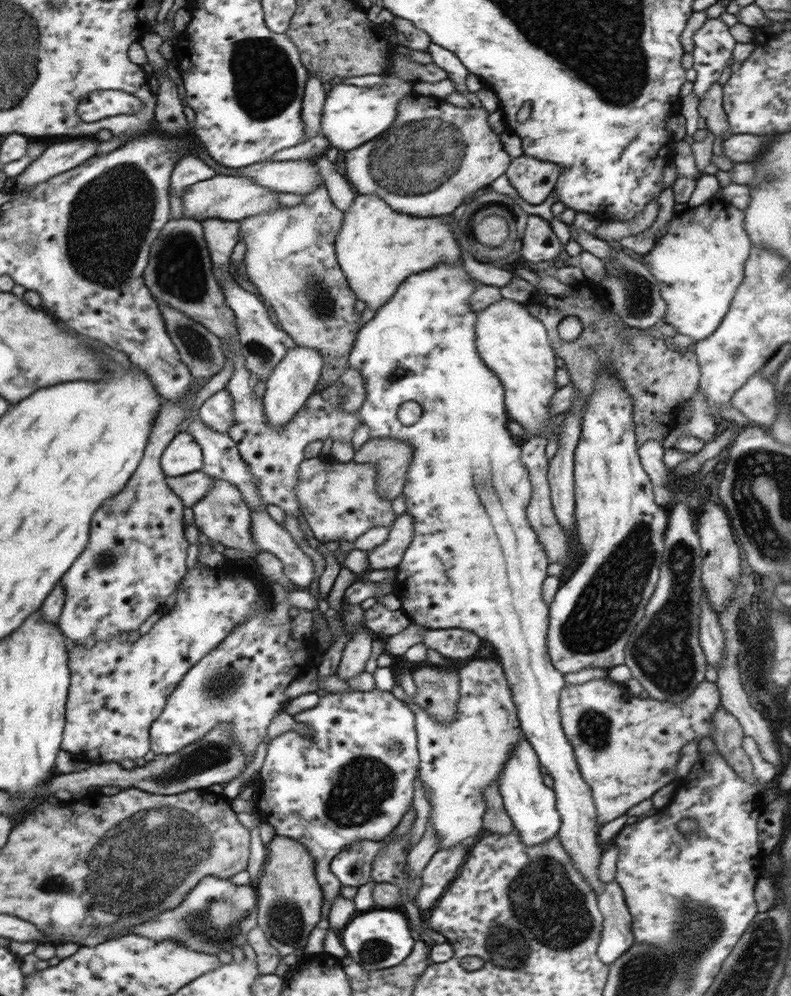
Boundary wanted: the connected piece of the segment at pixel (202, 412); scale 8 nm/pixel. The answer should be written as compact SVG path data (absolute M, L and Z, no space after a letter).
M222 389L204 401L198 410L199 418L210 430L228 435L234 424L234 398Z

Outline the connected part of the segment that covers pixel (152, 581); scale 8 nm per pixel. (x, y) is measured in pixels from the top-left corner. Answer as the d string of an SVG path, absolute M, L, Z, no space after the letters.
M193 380L184 403L162 401L137 469L124 488L98 508L90 524L88 545L62 576L65 603L57 624L76 644L82 644L90 636L109 640L122 631L137 630L166 602L186 574L188 540L184 540L182 528L184 506L166 483L161 458L164 448L180 433L180 424L192 410L202 386L202 382Z

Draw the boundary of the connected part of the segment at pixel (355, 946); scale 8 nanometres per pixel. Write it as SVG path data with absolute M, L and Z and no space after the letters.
M372 908L357 913L344 926L342 941L347 957L369 971L382 970L400 964L410 953L415 940L410 933L410 922L395 908Z

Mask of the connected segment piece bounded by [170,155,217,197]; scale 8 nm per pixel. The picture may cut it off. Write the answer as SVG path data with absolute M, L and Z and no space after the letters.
M198 156L182 157L172 172L172 182L170 182L172 194L180 197L189 186L204 180L207 181L216 175L216 170L199 159Z

